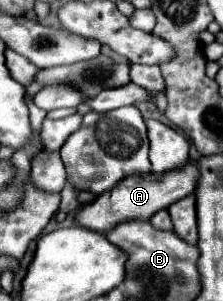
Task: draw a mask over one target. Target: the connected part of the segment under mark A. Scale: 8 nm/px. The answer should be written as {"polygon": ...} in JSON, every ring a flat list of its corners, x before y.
{"polygon":[[189,159,189,167,185,171,169,171,169,175,129,175,121,179,111,191,105,191,99,195,93,203,85,205,77,213,77,223,81,227,107,233,111,227,121,223,121,219,149,219,153,213,167,209,171,203,191,195,197,187,197,165,193,159]]}

